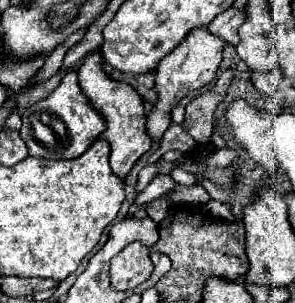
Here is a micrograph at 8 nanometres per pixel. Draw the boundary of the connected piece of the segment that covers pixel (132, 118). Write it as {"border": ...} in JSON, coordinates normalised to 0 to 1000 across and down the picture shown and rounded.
{"border":[[[336,162],[308,168],[288,182],[268,234],[268,287],[288,307],[288,320],[302,327],[302,347],[329,366],[342,366],[342,380],[356,380],[356,406],[363,426],[336,446],[342,459],[363,459],[376,479],[376,558],[424,584],[444,551],[458,545],[458,531],[505,498],[512,485],[512,452],[492,432],[492,366],[485,366],[485,327],[478,314],[431,274],[417,267],[390,267],[376,261],[356,228],[349,228],[349,188],[336,175]]]}

